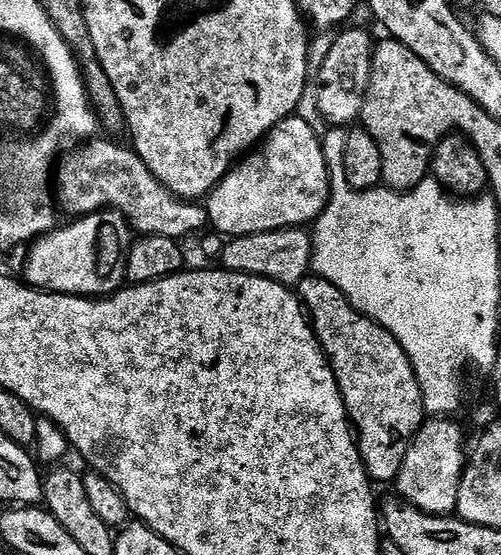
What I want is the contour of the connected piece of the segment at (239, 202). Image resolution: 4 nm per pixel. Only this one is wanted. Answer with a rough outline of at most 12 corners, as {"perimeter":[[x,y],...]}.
{"perimeter":[[270,130],[205,202],[227,238],[306,227],[331,190],[319,130]]}

